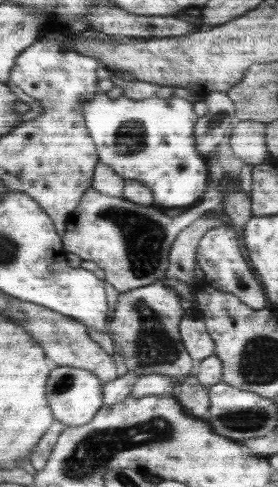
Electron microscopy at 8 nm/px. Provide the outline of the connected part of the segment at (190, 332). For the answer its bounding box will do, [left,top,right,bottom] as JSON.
[179,317,215,362]

